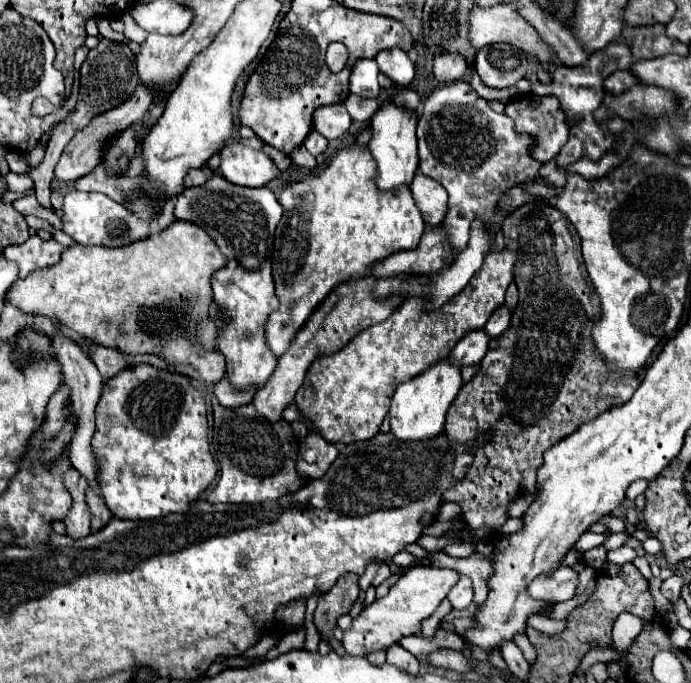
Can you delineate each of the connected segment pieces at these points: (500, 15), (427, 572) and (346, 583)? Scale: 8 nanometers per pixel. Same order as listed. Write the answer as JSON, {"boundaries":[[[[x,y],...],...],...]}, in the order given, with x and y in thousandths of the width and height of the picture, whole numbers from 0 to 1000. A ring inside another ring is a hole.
{"boundaries":[[[[725,4],[716,10],[685,10],[679,19],[679,60],[693,75],[699,66],[711,60],[734,60],[748,72],[760,72],[777,83],[780,92],[793,105],[797,72],[795,66],[777,51],[777,45],[742,13],[740,4]]],[[[598,830],[592,833],[557,874],[543,877],[531,886],[520,903],[511,906],[508,918],[496,924],[496,947],[508,959],[531,959],[546,950],[560,950],[575,941],[586,930],[606,930],[609,909],[624,903],[635,883],[647,874],[650,862],[661,854],[664,839],[656,833],[635,833],[635,830]]],[[[502,839],[496,842],[467,874],[459,880],[459,892],[453,898],[453,912],[467,933],[482,933],[482,918],[488,915],[488,903],[499,900],[520,871],[520,842]]]]}

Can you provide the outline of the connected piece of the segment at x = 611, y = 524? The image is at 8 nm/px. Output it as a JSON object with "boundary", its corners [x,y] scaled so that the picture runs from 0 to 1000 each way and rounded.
{"boundary":[[[878,754],[878,757],[873,757],[870,766],[873,766],[881,777],[887,777],[887,780],[893,780],[893,777],[904,777],[904,763],[896,760],[896,757],[890,757],[890,754]]]}

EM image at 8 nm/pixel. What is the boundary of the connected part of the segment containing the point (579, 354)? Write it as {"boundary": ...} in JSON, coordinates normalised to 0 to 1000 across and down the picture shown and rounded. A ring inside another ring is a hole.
{"boundary":[[[771,294],[742,306],[740,315],[731,318],[725,338],[734,365],[748,370],[745,414],[751,423],[751,447],[742,455],[737,482],[708,502],[690,549],[667,567],[644,616],[644,637],[653,654],[676,652],[685,660],[685,678],[673,698],[658,704],[656,713],[641,722],[641,734],[661,736],[673,769],[679,775],[702,772],[708,786],[719,786],[716,780],[722,780],[737,760],[734,742],[754,722],[754,693],[766,684],[786,684],[786,663],[832,634],[844,619],[867,611],[867,605],[876,605],[884,596],[907,590],[919,575],[919,567],[910,561],[922,561],[919,549],[890,555],[890,549],[873,537],[873,529],[858,508],[855,479],[867,464],[867,435],[847,397],[841,353],[823,321],[806,303]],[[690,640],[705,640],[705,649],[690,652]]]}

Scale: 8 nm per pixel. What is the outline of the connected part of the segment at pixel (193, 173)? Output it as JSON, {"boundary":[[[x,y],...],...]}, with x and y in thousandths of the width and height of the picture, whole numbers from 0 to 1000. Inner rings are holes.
{"boundary":[[[276,247],[268,259],[268,274],[291,274],[300,268],[300,253],[294,247]]]}

